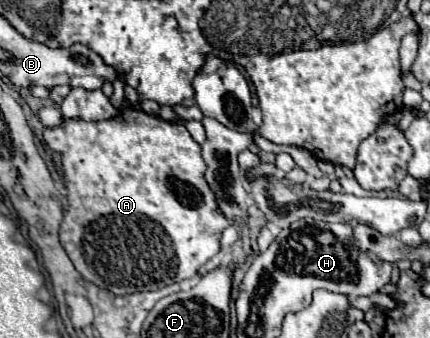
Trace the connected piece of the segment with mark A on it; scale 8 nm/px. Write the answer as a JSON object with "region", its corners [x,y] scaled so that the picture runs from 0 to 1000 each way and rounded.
{"region":[[[284,317],[270,346],[242,352],[242,358],[205,364],[205,358],[191,358],[191,352],[149,352],[135,376],[102,382],[102,417],[112,423],[112,435],[121,447],[135,447],[144,459],[149,547],[158,559],[158,571],[153,571],[158,618],[149,624],[149,654],[140,666],[140,719],[144,719],[149,743],[158,749],[158,760],[167,766],[172,790],[186,802],[186,814],[200,831],[228,843],[233,855],[251,855],[265,873],[302,873],[302,867],[326,867],[326,861],[358,861],[358,855],[372,855],[377,843],[395,843],[405,831],[414,837],[414,831],[451,820],[460,808],[460,796],[488,760],[498,760],[512,743],[512,695],[535,666],[535,648],[526,648],[526,636],[512,624],[502,577],[488,559],[488,547],[479,541],[479,530],[474,530],[479,482],[470,470],[470,441],[447,411],[447,399],[437,393],[437,382],[428,370],[377,358],[377,352],[330,328],[330,322]]]}

